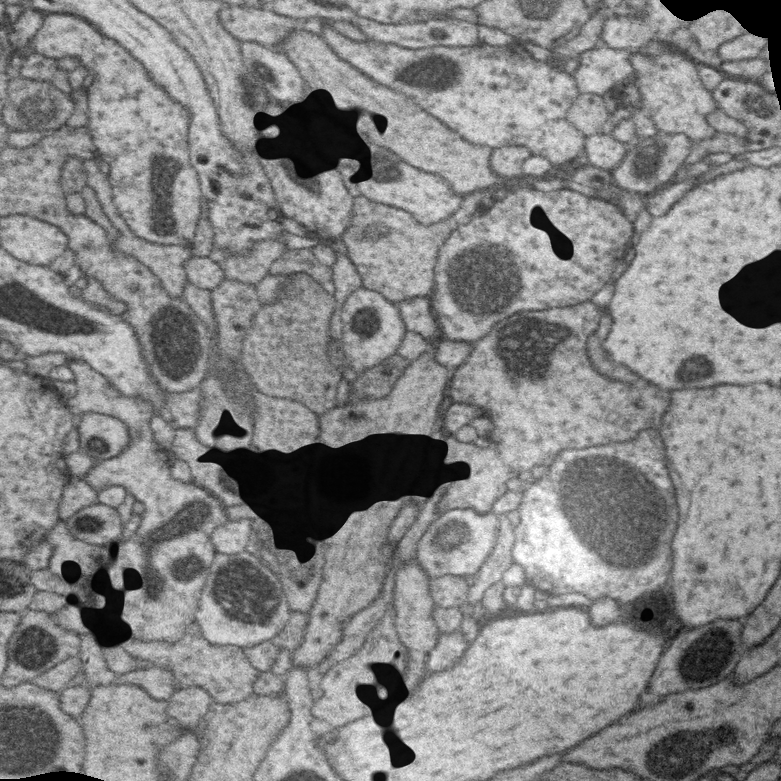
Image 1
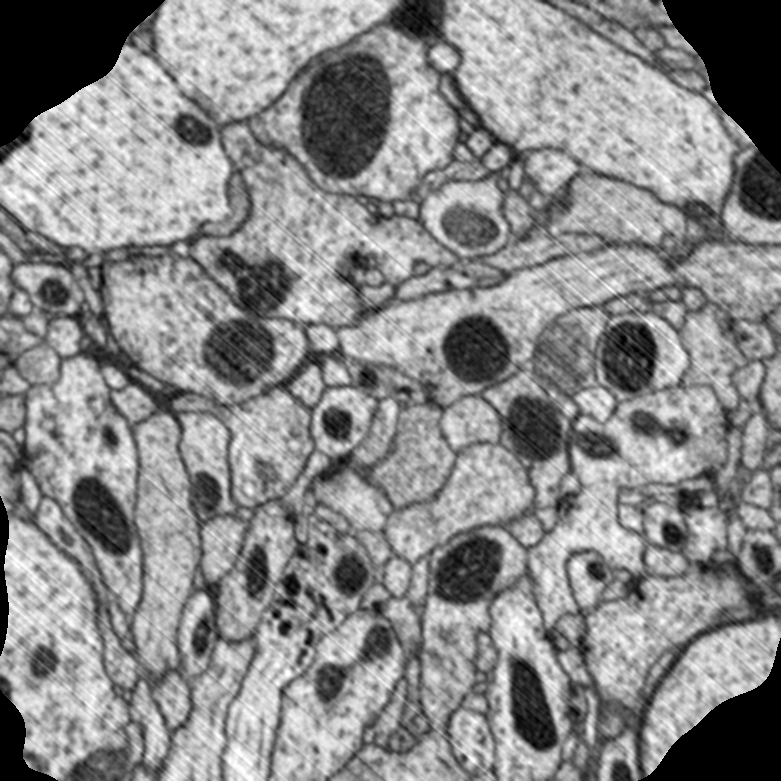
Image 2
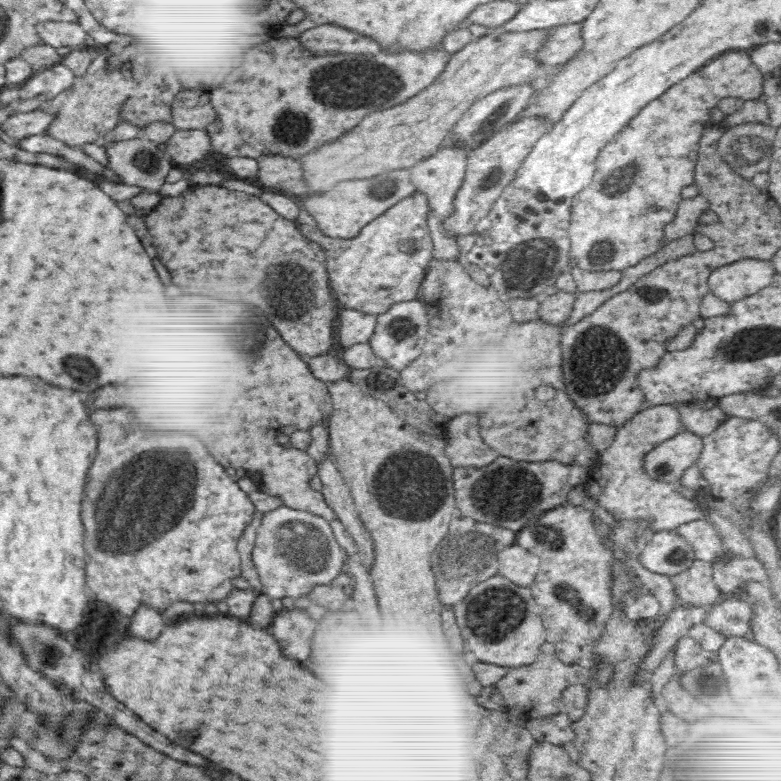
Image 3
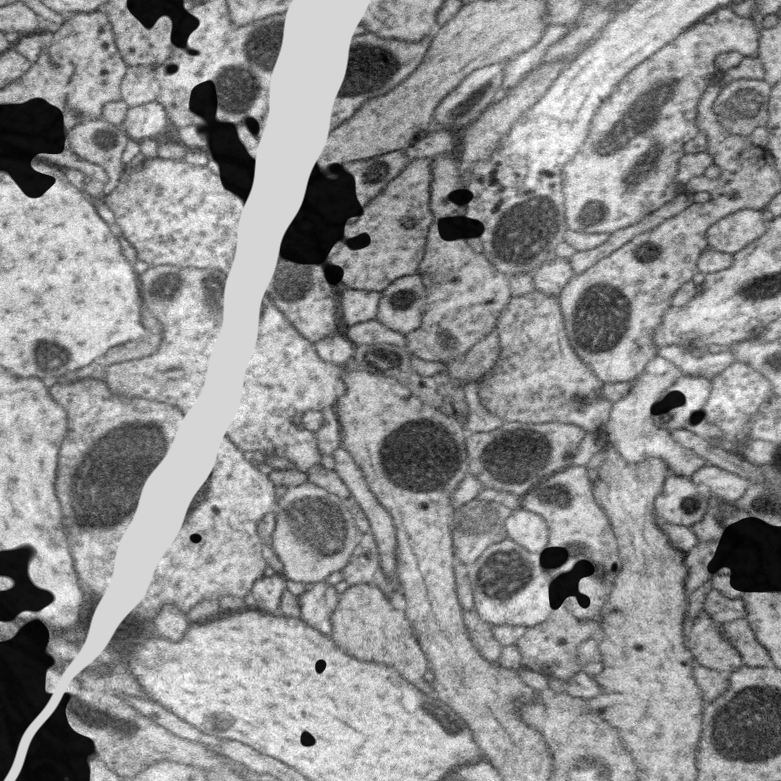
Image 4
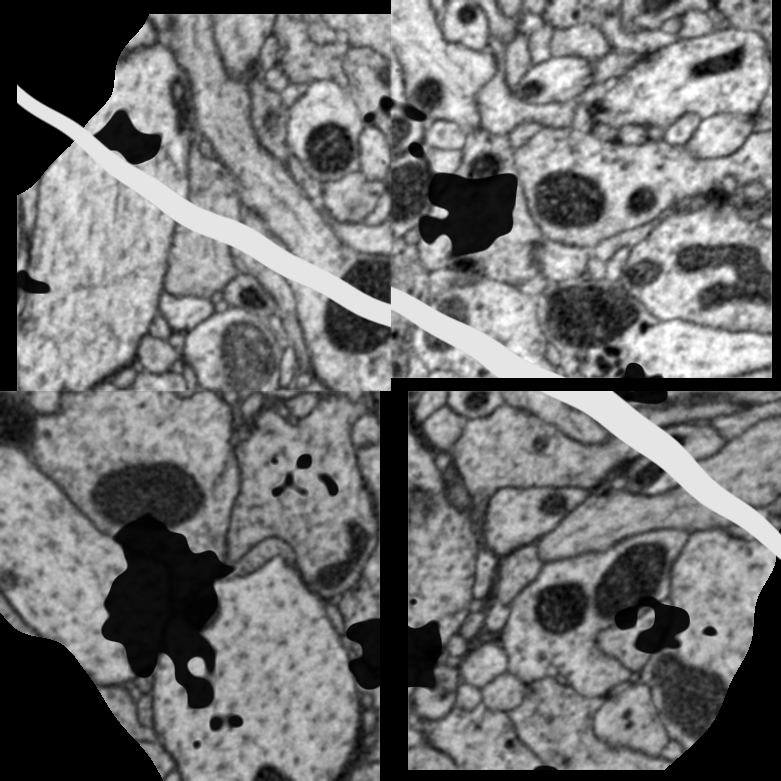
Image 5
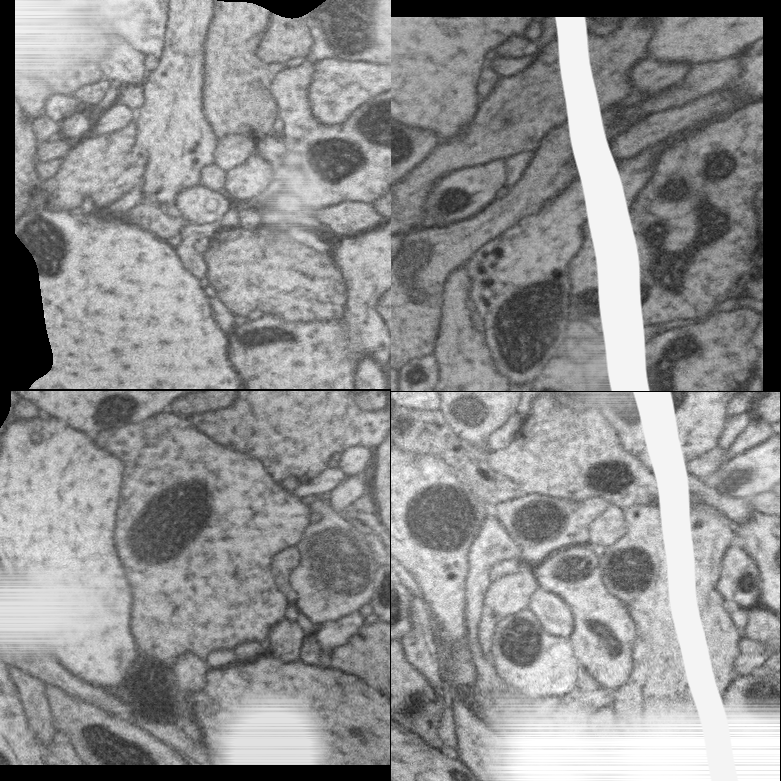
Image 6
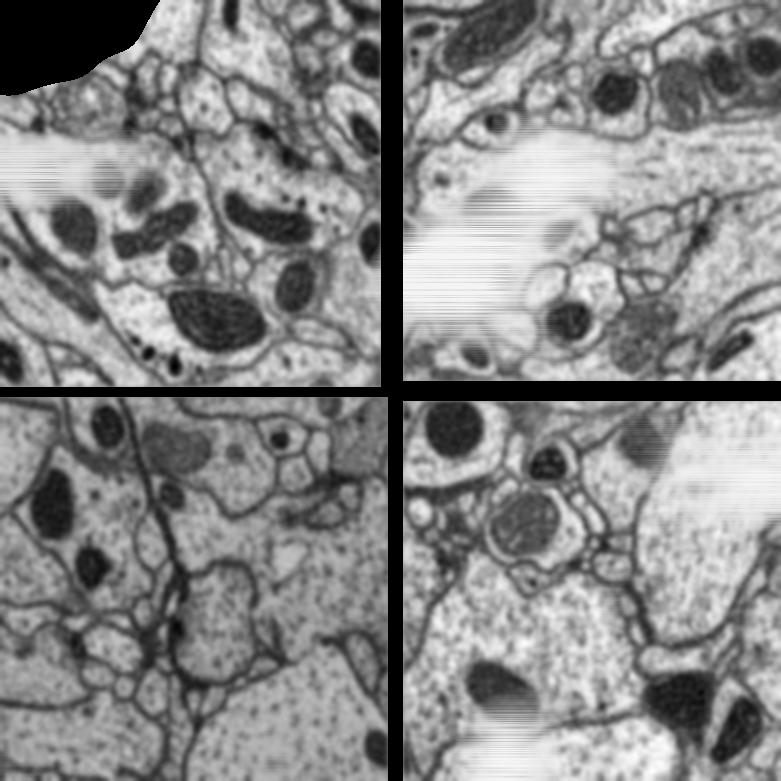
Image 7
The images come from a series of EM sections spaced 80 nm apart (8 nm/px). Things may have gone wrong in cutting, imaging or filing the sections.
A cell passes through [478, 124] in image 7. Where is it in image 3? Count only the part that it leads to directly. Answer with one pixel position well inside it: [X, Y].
[666, 553]

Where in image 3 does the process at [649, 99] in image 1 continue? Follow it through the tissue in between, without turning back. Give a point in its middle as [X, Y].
[81, 113]

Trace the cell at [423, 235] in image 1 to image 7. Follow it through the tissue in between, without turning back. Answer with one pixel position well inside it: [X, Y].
[226, 455]

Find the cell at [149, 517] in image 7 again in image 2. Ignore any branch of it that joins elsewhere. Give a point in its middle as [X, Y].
[134, 405]

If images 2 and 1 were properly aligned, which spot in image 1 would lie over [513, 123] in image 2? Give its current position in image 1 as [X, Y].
[505, 638]

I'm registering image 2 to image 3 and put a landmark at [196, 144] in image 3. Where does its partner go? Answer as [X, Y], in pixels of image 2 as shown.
[71, 349]

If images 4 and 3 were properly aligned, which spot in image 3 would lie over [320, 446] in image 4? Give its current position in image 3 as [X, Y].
[311, 467]

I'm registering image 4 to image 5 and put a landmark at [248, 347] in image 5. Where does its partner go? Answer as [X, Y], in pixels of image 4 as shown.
[327, 527]

